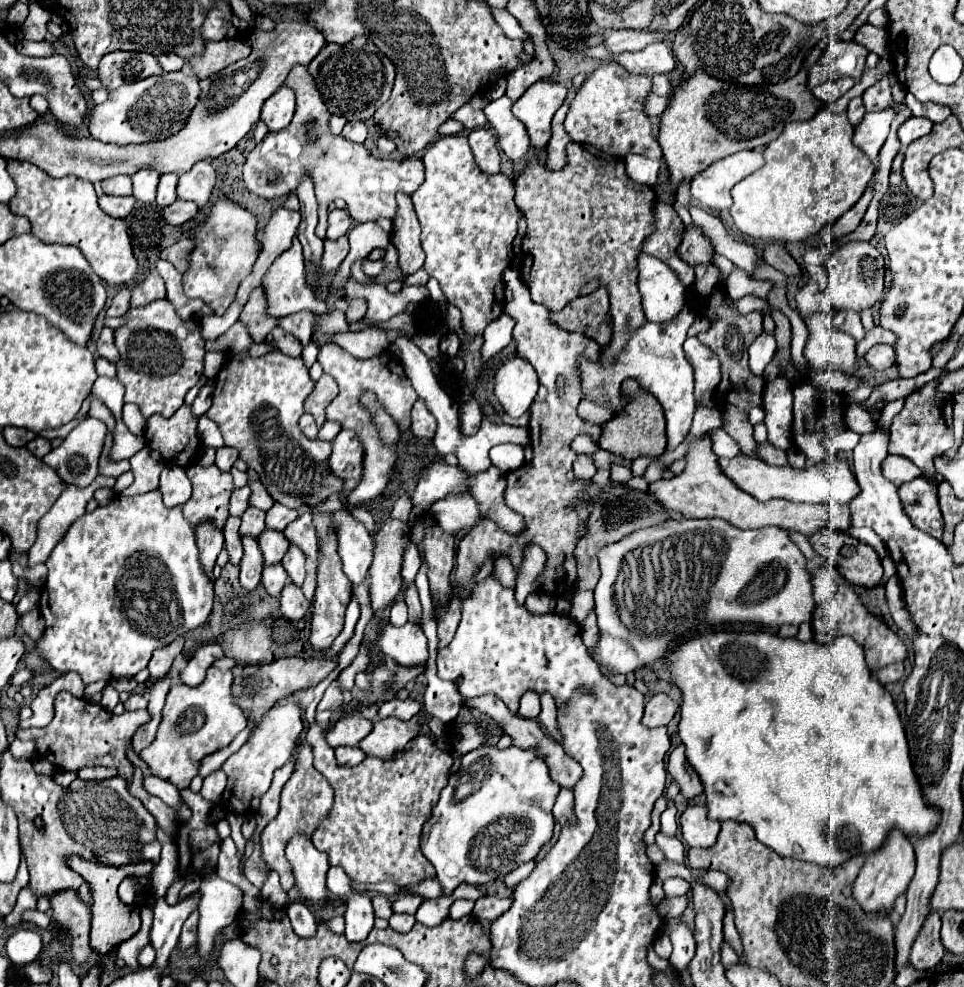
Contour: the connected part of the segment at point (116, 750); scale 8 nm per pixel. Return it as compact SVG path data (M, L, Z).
M61 691L55 697L55 717L45 729L15 729L17 739L33 739L37 743L39 757L47 759L63 771L79 771L89 765L105 765L121 771L121 777L129 779L133 765L125 757L125 747L131 741L133 733L149 721L149 713L143 711L125 711L123 715L113 715L97 703L87 703L85 699L73 697L69 691Z

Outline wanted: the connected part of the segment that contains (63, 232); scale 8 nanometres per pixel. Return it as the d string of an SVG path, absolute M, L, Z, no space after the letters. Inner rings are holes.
M9 159L7 171L17 185L15 197L9 201L9 209L15 215L23 215L31 223L31 233L45 243L69 243L81 249L93 271L111 285L129 285L137 273L137 261L131 251L131 237L123 219L109 217L97 203L95 189L89 181L75 175L55 179L33 163Z

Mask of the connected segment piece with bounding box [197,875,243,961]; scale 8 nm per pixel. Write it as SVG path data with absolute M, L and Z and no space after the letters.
M213 875L211 879L203 879L201 887L201 903L199 903L199 941L197 949L201 957L207 961L213 951L215 935L233 923L235 915L243 907L243 891L221 877Z

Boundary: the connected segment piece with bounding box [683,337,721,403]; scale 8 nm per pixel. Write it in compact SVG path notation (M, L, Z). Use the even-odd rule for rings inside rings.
M687 337L683 349L685 349L685 355L687 355L689 363L693 365L695 380L694 396L696 402L699 403L701 395L705 391L713 391L717 387L717 383L721 381L719 359L717 359L717 355L709 347L699 343L697 337Z

